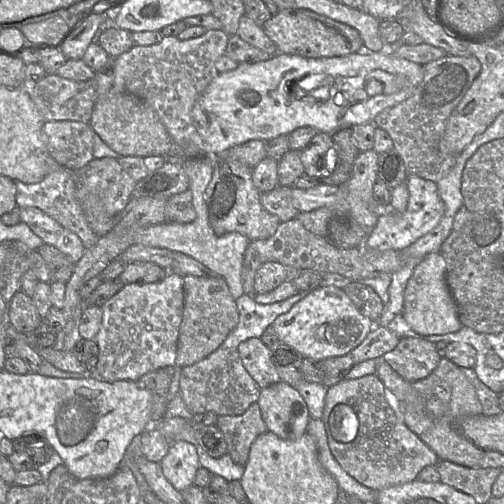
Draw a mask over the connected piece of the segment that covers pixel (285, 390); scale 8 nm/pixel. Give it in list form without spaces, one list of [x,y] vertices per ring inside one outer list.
[[[279,381],[261,389],[258,404],[269,431],[284,440],[297,440],[307,432],[308,406],[290,384]]]

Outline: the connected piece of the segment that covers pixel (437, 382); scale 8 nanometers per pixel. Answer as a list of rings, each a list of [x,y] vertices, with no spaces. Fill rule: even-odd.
[[[383,356],[376,360],[379,361],[375,374],[398,398],[404,424],[436,453],[439,460],[469,468],[479,467],[484,450],[464,437],[457,428],[460,419],[482,414],[476,390],[463,372],[465,368],[457,366],[444,356],[427,377],[409,382],[394,371]]]

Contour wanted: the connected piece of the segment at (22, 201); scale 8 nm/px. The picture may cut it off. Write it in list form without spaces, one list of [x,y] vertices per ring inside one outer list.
[[[63,167],[47,174],[40,182],[16,183],[16,204],[18,208],[36,207],[56,220],[61,226],[76,234],[88,249],[96,244],[99,236],[88,225],[82,207],[77,199],[74,174]]]

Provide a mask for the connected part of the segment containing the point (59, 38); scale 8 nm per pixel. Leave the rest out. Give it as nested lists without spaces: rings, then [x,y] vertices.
[[[69,13],[70,17],[52,17],[50,19],[25,24],[20,31],[24,37],[38,47],[60,44],[79,23],[79,14]]]

